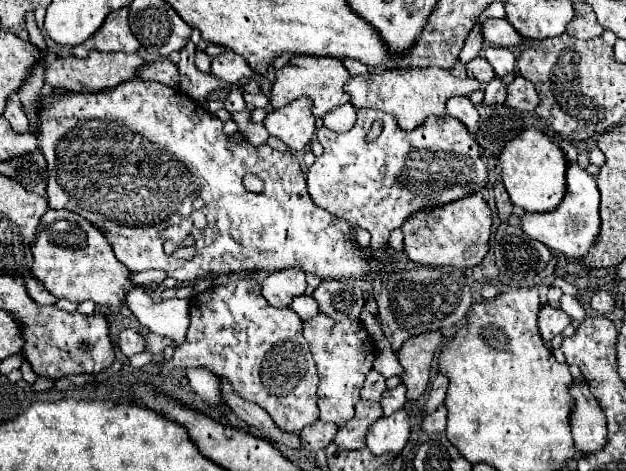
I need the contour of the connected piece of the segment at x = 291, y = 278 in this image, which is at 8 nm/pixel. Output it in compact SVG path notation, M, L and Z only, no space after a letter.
M289 268L269 274L263 280L261 294L273 308L285 308L295 296L305 294L305 288L305 272L301 272L301 268Z

